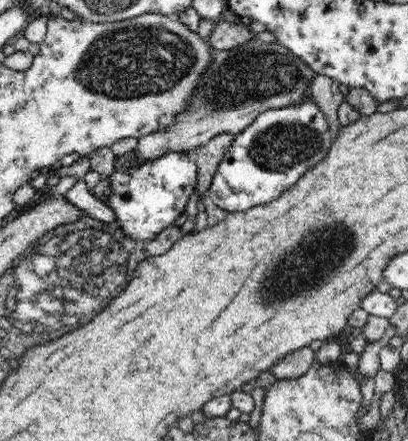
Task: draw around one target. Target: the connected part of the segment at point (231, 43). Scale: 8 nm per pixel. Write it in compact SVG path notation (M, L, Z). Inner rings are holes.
M221 21L212 31L207 43L208 46L211 46L212 51L230 50L242 47L255 36L256 34L248 27L243 26L240 21L239 23Z

